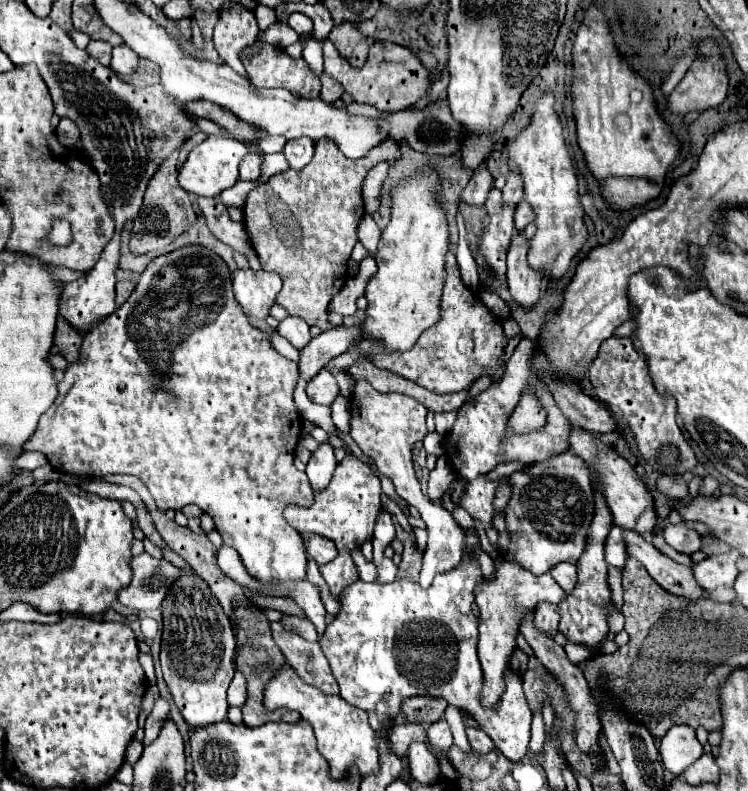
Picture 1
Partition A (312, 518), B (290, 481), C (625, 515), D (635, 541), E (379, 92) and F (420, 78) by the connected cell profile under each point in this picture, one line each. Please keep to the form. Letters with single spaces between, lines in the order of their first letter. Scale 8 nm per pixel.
A
B
C
D
E F

